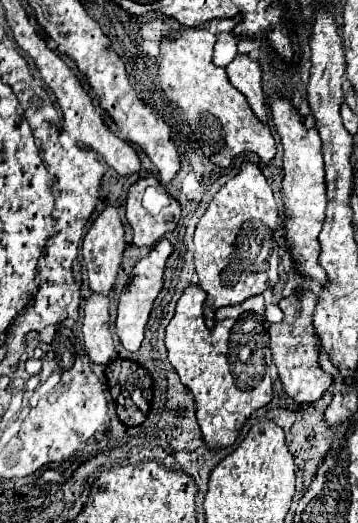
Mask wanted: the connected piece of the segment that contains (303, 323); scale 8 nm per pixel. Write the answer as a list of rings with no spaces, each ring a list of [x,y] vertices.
[[[307,290],[303,292],[301,300],[295,300],[297,296],[291,294],[279,302],[279,308],[283,310],[283,320],[279,324],[271,324],[269,328],[269,348],[273,354],[273,364],[279,372],[279,380],[283,384],[283,390],[289,398],[293,398],[297,404],[311,404],[319,400],[325,390],[331,386],[333,378],[321,370],[317,364],[319,358],[319,340],[313,330],[313,312],[317,304],[317,296]]]

